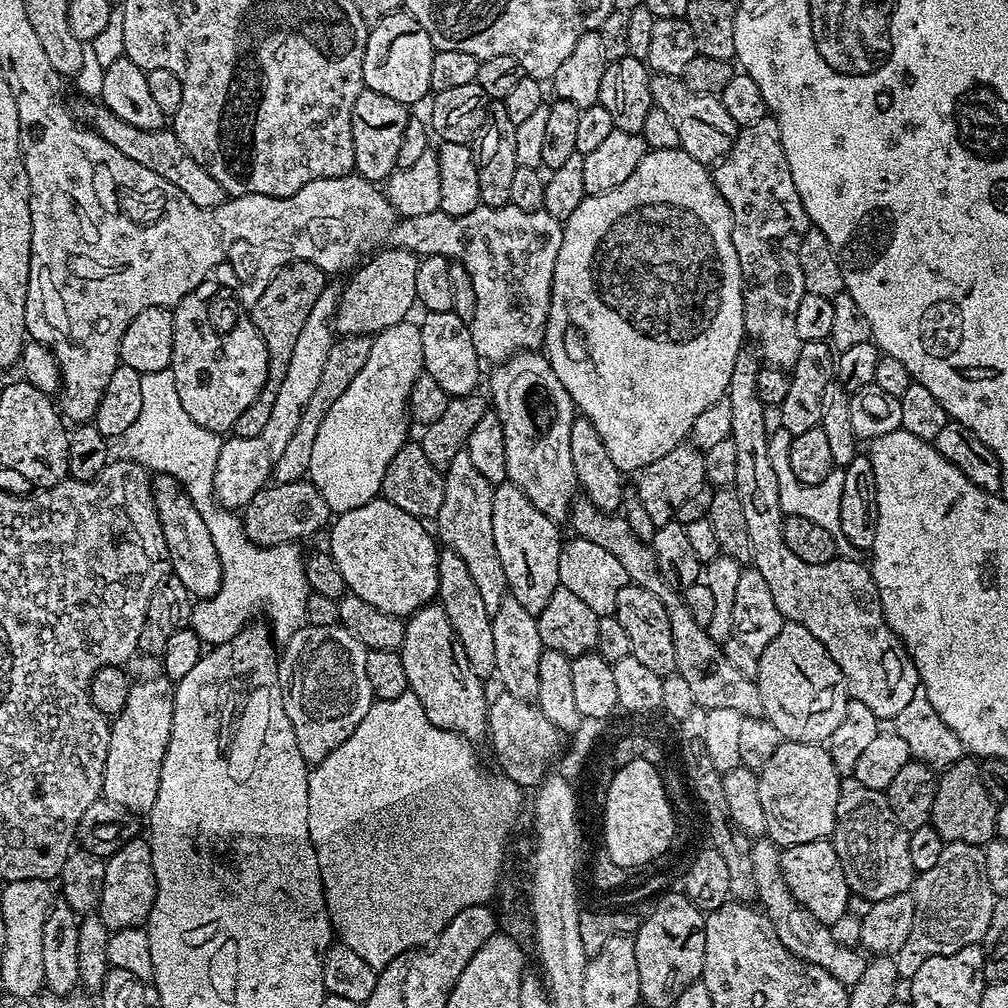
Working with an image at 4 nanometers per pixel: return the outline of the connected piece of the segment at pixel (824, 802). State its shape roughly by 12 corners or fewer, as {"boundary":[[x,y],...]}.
{"boundary":[[784,740],[758,775],[767,839],[831,837],[842,777]]}

